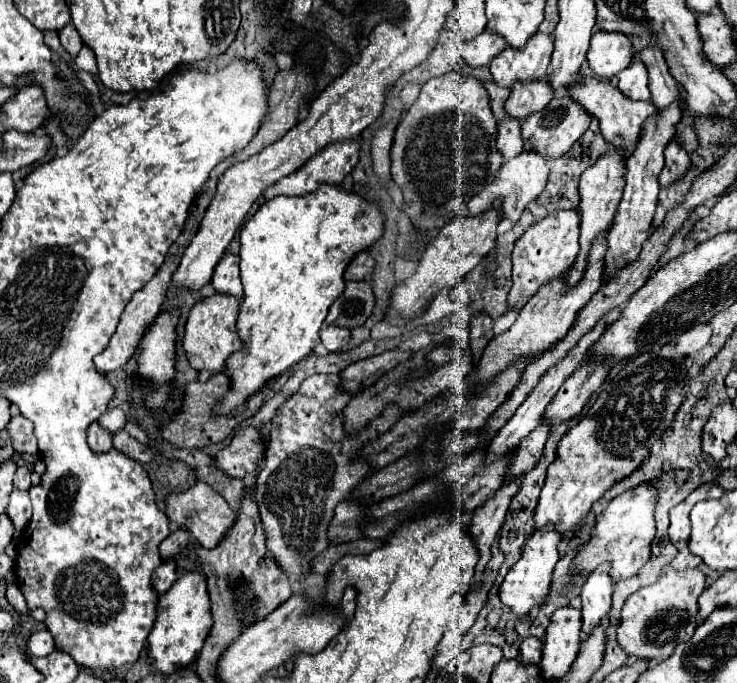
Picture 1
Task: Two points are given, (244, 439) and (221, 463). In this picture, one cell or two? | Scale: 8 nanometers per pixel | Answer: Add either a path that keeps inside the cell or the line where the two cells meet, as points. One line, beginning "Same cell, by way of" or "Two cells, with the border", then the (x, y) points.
Same cell, by way of (235, 460)

